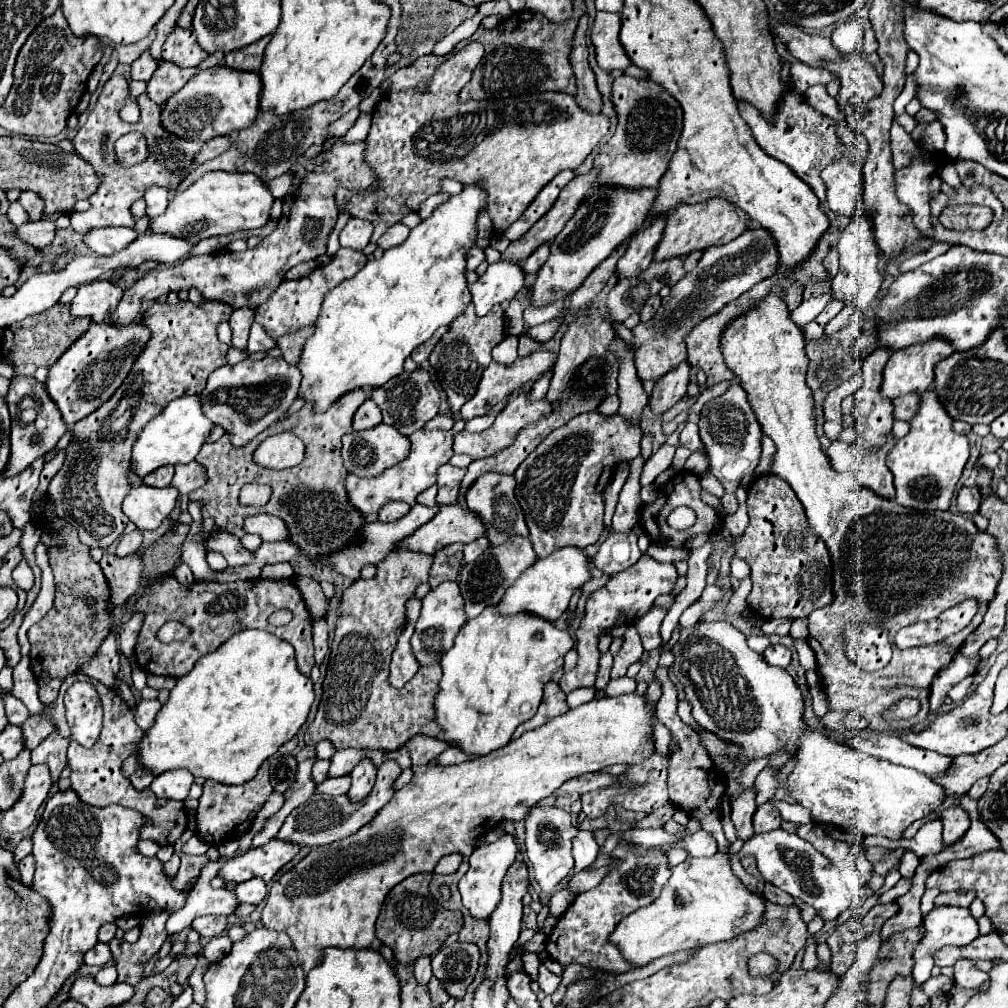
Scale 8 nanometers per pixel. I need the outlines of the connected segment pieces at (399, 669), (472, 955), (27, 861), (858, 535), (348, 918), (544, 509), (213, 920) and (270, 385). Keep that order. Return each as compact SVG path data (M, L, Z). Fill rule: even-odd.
M406 624L406 630L400 634L398 638L398 646L392 654L392 662L390 662L390 684L392 686L404 686L418 670L416 658L412 656L412 648L410 648L410 638L414 632L414 624Z
M454 942L452 946L446 946L444 950L438 950L436 956L432 956L432 970L434 976L446 980L444 988L450 992L450 996L462 998L478 972L478 962L480 952L476 944Z
M28 854L24 860L20 860L20 874L24 876L24 884L28 884L30 886L30 882L32 882L32 876L34 876L34 858Z
M772 288L772 292L756 306L752 312L740 316L734 320L724 336L722 336L722 354L726 360L726 366L740 378L740 386L748 394L748 402L762 426L762 432L768 434L776 444L776 454L772 456L770 472L780 476L794 488L798 500L802 502L810 528L824 540L830 558L832 558L832 582L834 582L834 602L826 608L820 608L808 616L810 620L810 636L808 644L816 654L816 672L820 676L820 688L826 694L828 708L832 712L856 712L862 718L870 718L870 730L874 732L888 732L888 730L902 730L912 728L918 722L926 720L928 716L928 698L930 698L930 686L936 674L954 660L960 644L954 642L954 652L950 648L944 648L940 644L932 646L916 646L900 650L894 646L894 656L888 666L876 672L864 672L856 668L844 654L844 630L848 624L854 622L868 622L888 628L890 638L900 628L912 626L914 622L928 622L932 618L938 618L944 610L958 604L964 598L976 598L980 602L980 608L974 616L974 620L956 636L968 636L972 634L988 608L988 600L992 600L996 584L1000 580L1002 562L996 554L996 540L988 536L986 532L980 532L974 522L966 516L942 512L942 510L914 510L904 508L896 504L890 498L878 496L876 492L862 488L852 472L838 472L832 468L826 452L820 446L818 434L816 434L816 414L814 414L814 396L810 386L806 384L806 368L808 358L804 352L806 340L802 330L792 322L790 310L782 302L780 290ZM892 698L918 698L922 708L916 718L900 724L886 724L878 718L880 710L892 704Z
M624 694L616 698L602 698L592 700L588 704L582 704L574 710L568 710L566 714L550 720L548 724L524 732L520 738L508 742L504 748L494 750L486 756L480 756L476 760L468 760L462 764L452 766L412 766L414 778L404 788L396 790L394 800L390 800L372 822L362 826L354 836L354 846L360 846L364 854L362 864L348 870L346 876L316 876L318 870L324 868L330 870L330 862L334 862L332 870L338 870L340 864L346 864L346 852L350 850L350 844L334 842L328 846L320 846L318 850L310 852L306 858L302 858L294 868L290 868L282 878L278 878L270 892L266 906L262 908L262 926L272 930L282 930L290 936L292 946L296 950L298 962L308 972L312 966L318 964L320 952L326 946L336 948L380 948L380 940L376 938L376 918L380 914L384 896L400 884L400 880L418 874L418 872L432 872L438 864L438 860L452 852L462 852L464 856L470 856L474 850L474 838L488 832L488 826L496 826L500 820L522 820L528 814L528 808L536 806L542 798L550 796L562 782L588 774L598 772L610 764L636 764L650 756L654 746L652 740L652 724L650 724L650 708L646 708L646 698L638 694Z
M584 412L548 434L518 466L514 472L518 482L516 498L524 510L538 558L568 544L586 548L598 542L604 532L602 490L610 482L616 464L638 456L640 440L642 428L628 418L620 414L604 416L600 412Z
M202 916L200 920L192 922L192 928L196 932L200 932L202 938L214 938L220 936L228 926L228 918L226 916Z
M266 356L262 360L246 358L234 366L226 364L214 370L212 376L208 378L208 384L202 392L204 412L208 412L208 418L214 424L224 426L224 430L230 434L230 440L236 446L244 446L288 412L288 408L298 396L300 382L302 382L300 370L288 364L282 356L280 358Z

